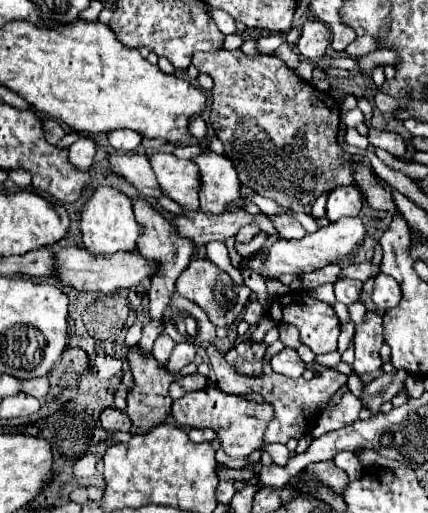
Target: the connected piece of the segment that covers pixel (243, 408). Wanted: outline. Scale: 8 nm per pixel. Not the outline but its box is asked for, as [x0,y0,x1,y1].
[173,386,273,458]

